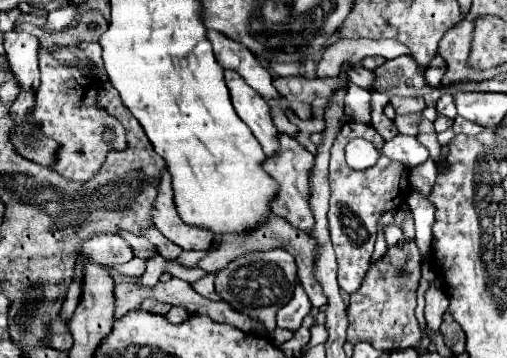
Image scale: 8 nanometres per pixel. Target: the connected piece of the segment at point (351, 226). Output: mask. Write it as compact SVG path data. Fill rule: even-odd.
M344 123L340 129L340 135L334 141L332 147L332 157L330 157L330 211L328 211L328 221L330 221L330 235L338 259L338 285L346 293L354 293L362 281L364 275L370 267L370 257L374 253L374 243L376 243L376 223L378 217L384 211L398 209L406 203L404 193L410 193L410 183L408 183L408 173L410 169L400 163L392 161L386 155L378 159L378 163L370 169L356 171L346 165L344 161L344 147L352 137L364 137L372 141L378 149L384 147L384 137L366 123ZM404 175L406 175L406 187L404 187Z

